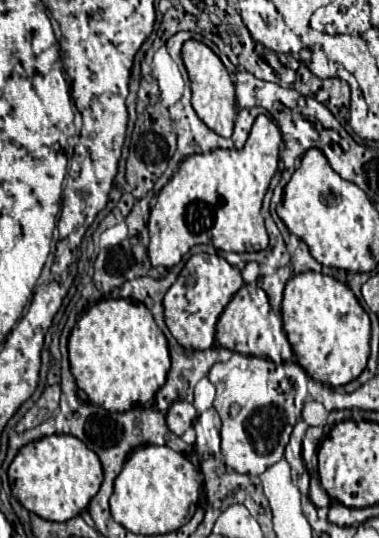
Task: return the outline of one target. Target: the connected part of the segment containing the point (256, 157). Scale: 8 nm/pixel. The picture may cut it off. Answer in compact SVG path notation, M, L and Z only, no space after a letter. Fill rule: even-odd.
M259 115L253 123L253 129L249 133L249 139L243 149L231 151L231 149L215 149L209 153L195 153L187 157L177 173L171 177L171 181L159 191L157 203L151 209L149 217L149 259L153 267L173 267L181 261L181 257L199 243L211 243L217 249L223 251L261 251L269 245L269 237L265 231L265 223L261 217L261 201L267 193L269 181L277 171L279 165L279 145L281 145L281 131L275 125L273 119L267 115Z

